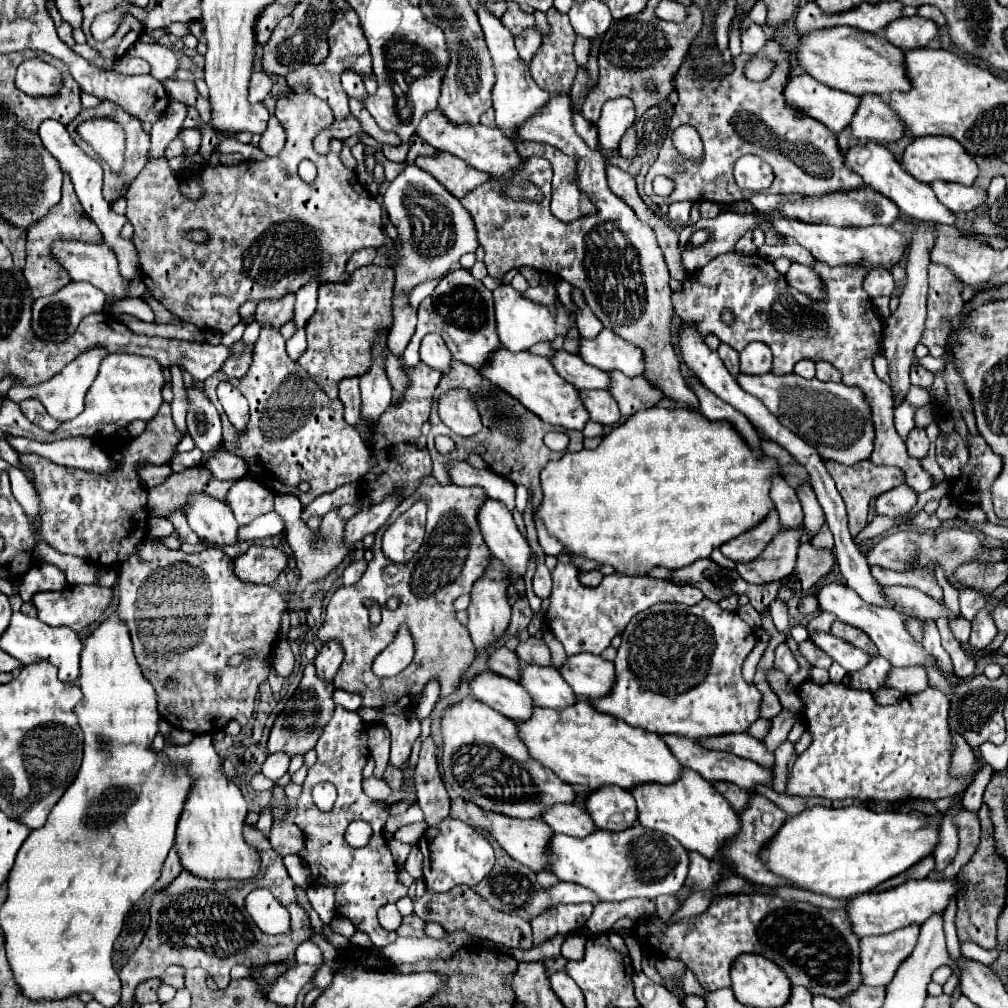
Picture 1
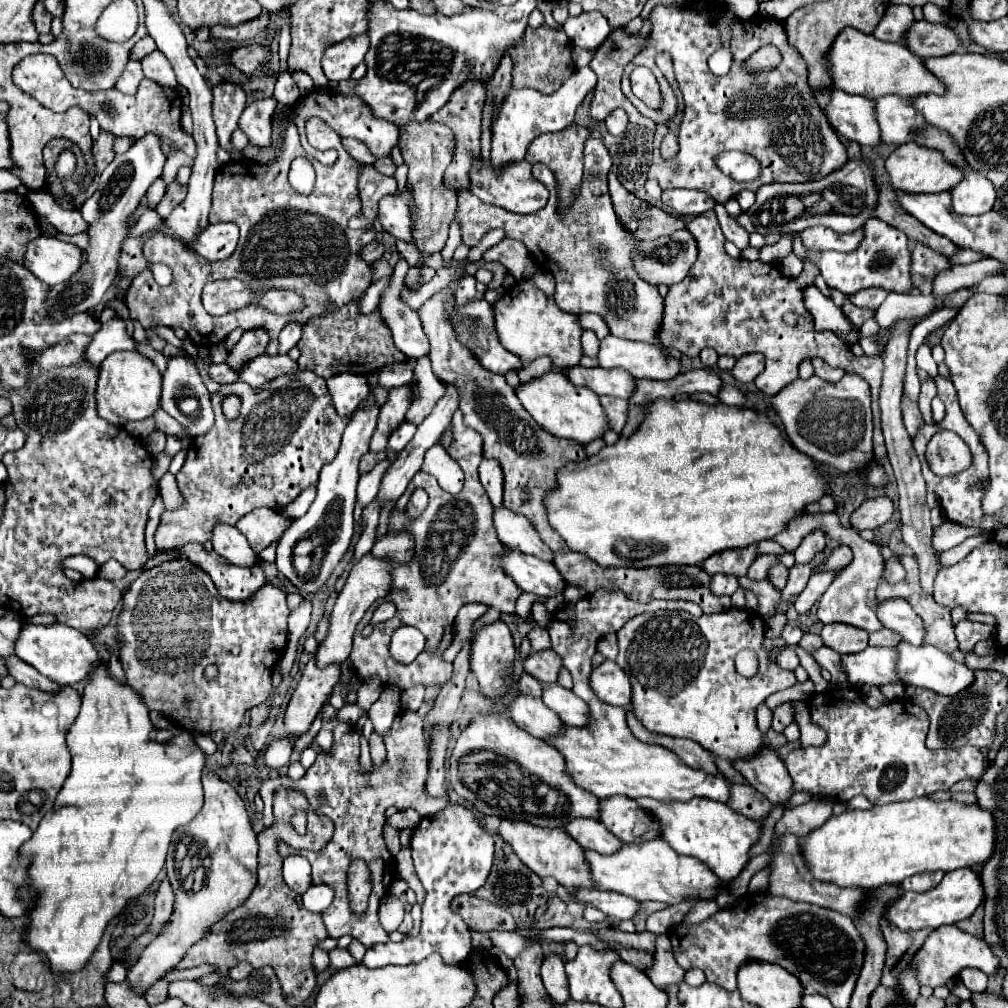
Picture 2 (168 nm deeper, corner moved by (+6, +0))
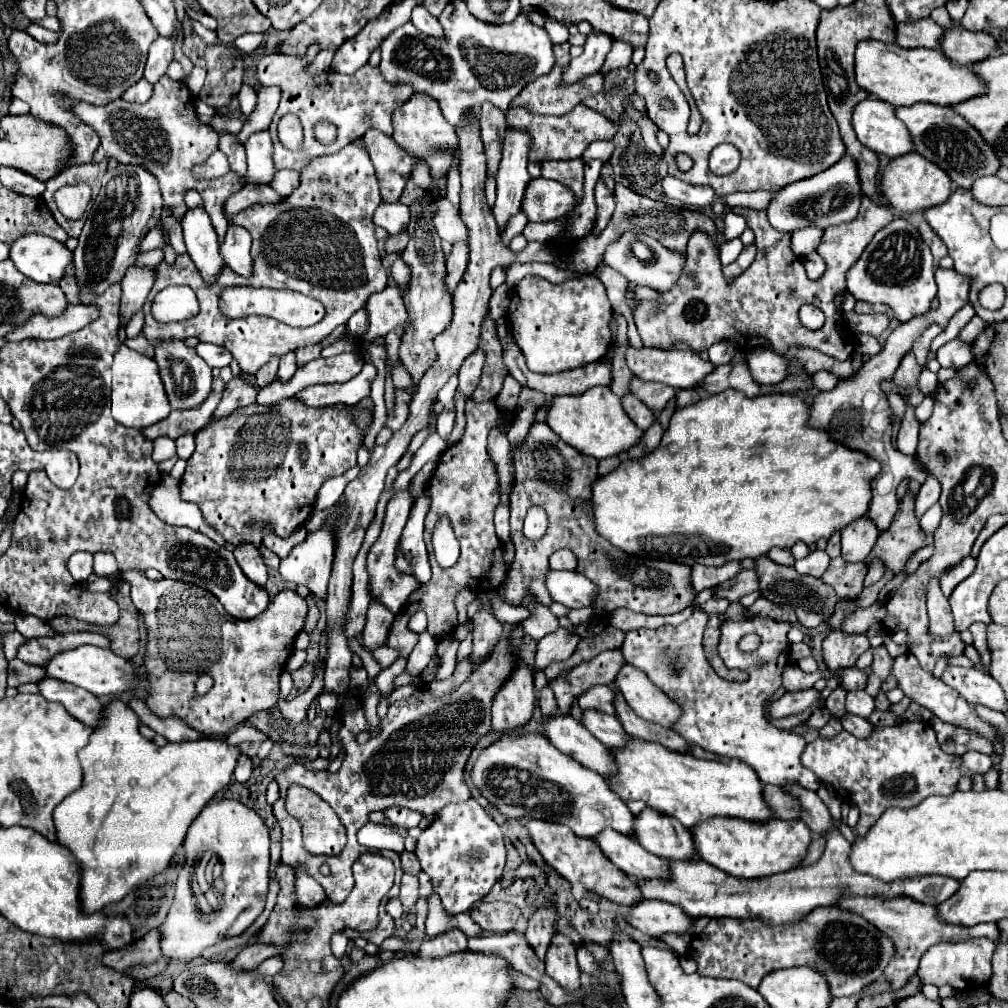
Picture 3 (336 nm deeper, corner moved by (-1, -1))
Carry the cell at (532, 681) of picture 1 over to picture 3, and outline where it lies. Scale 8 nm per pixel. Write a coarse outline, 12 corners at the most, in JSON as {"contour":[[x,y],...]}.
{"contour":[[584,710],[582,726],[610,750],[626,744],[616,716]]}

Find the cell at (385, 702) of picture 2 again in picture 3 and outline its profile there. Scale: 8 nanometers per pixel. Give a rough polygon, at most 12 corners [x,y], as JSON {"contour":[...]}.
{"contour":[[428,630],[408,658],[406,670],[412,676],[428,666],[436,640]]}

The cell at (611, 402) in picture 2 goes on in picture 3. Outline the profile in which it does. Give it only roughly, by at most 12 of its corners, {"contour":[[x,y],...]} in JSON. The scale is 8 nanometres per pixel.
{"contour":[[622,398],[626,414],[642,430],[654,424],[654,414],[642,400]]}

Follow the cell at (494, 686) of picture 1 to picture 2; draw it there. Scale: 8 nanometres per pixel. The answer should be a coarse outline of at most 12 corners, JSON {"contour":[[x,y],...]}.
{"contour":[[515,695],[507,713],[515,725],[547,739],[563,721],[539,697]]}

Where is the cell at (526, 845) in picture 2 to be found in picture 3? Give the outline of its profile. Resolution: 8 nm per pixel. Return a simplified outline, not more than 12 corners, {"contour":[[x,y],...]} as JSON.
{"contour":[[528,820],[536,848],[572,884],[620,906],[644,900],[594,840]]}

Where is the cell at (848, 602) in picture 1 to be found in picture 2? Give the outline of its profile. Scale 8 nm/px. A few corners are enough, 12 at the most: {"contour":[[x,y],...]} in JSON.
{"contour":[[895,645],[903,683],[955,695],[973,681],[967,665],[933,645]]}

